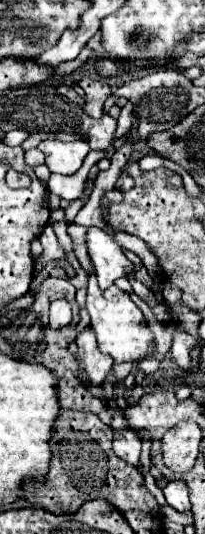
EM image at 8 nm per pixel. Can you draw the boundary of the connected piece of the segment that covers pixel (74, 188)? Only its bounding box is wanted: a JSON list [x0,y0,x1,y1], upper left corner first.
[49,151,107,199]

